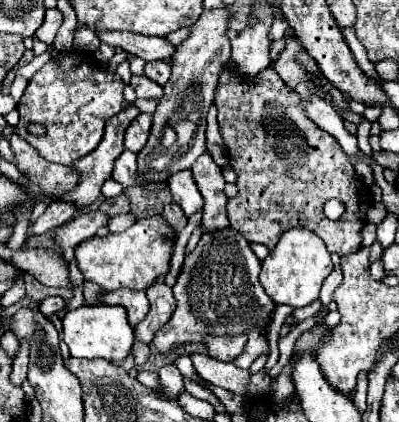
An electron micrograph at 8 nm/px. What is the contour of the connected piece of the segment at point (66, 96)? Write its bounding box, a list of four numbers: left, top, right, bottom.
[17,60,125,166]

